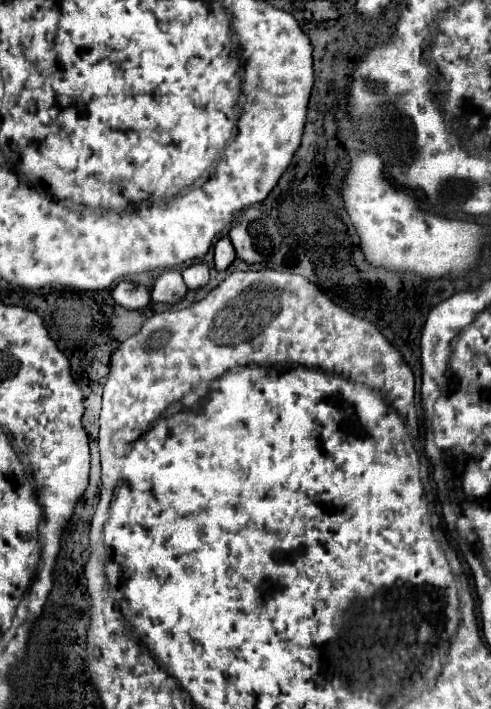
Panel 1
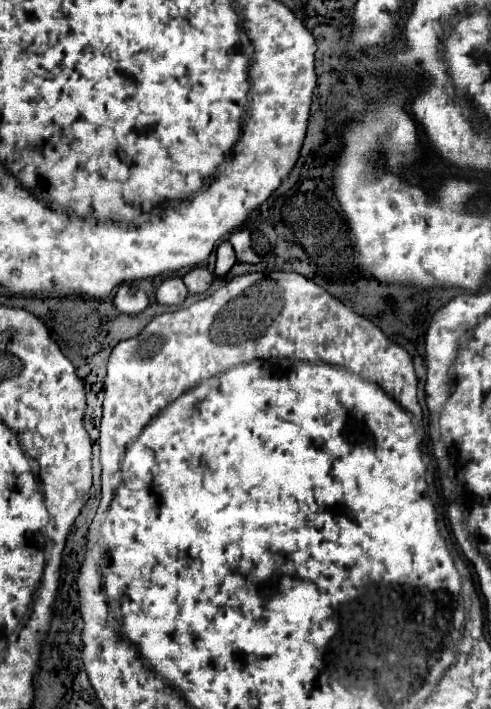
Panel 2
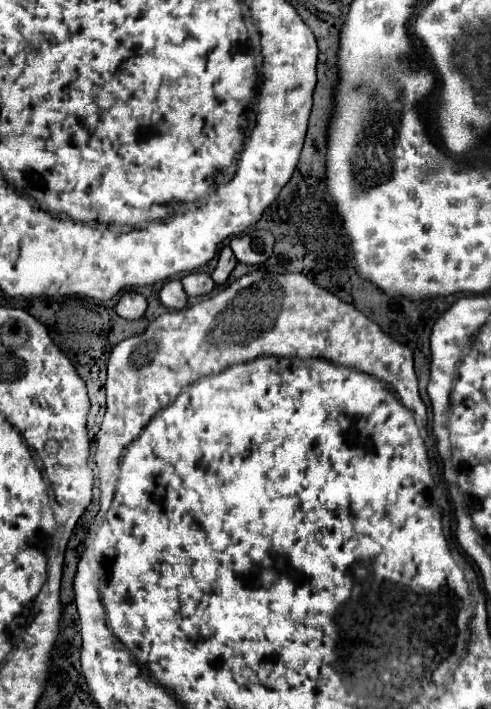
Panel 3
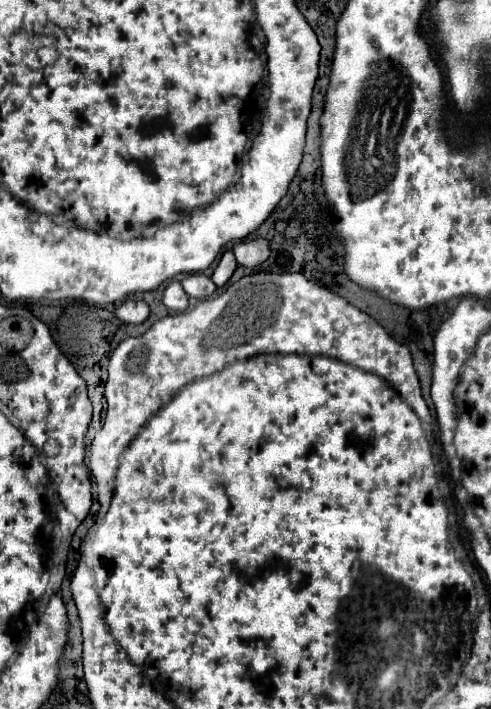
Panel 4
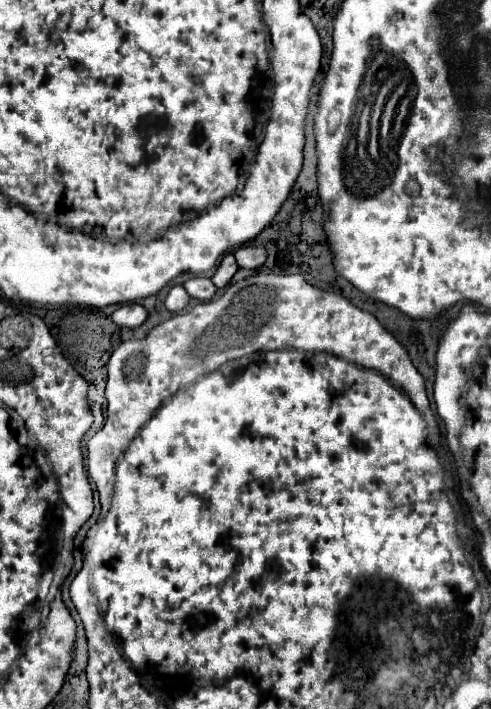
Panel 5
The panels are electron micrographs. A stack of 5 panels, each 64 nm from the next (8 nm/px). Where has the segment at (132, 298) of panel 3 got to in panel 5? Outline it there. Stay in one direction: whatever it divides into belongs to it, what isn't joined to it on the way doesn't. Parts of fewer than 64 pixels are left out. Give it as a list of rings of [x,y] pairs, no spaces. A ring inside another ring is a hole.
[[[124,304],[110,318],[120,328],[138,328],[146,320],[148,312],[140,304]]]

